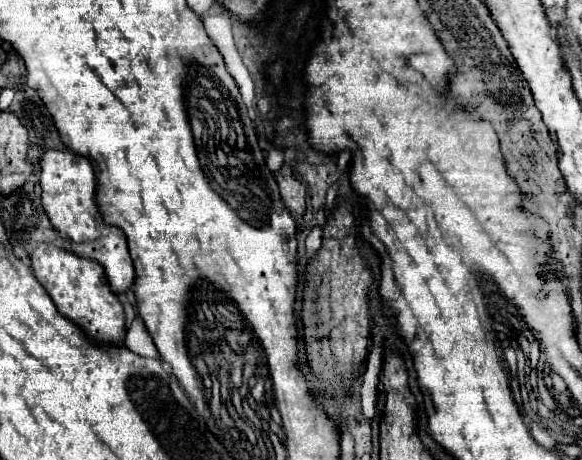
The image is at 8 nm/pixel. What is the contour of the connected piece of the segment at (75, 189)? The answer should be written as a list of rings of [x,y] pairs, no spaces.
[[[45,150],[41,154],[41,202],[55,230],[69,238],[77,256],[97,260],[111,284],[113,292],[125,292],[133,284],[133,262],[129,258],[125,234],[103,222],[95,206],[95,174],[91,162],[71,150]]]

